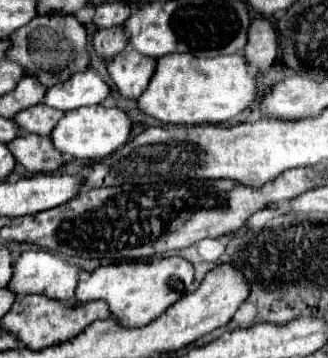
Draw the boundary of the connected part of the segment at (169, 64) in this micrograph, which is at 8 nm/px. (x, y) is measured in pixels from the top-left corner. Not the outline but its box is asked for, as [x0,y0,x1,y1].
[138,53,258,125]

